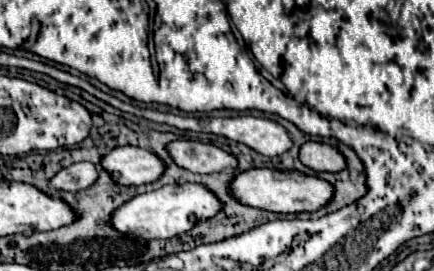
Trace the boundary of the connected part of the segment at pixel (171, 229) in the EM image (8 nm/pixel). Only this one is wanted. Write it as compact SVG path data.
M173 184L159 190L137 194L135 198L121 204L111 214L111 226L121 234L131 234L137 238L173 238L191 230L197 222L215 216L221 210L221 202L201 184Z

